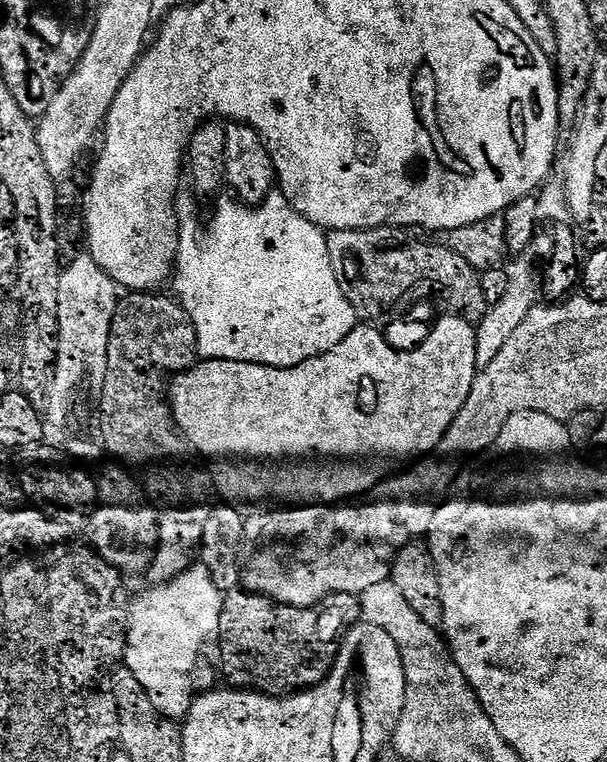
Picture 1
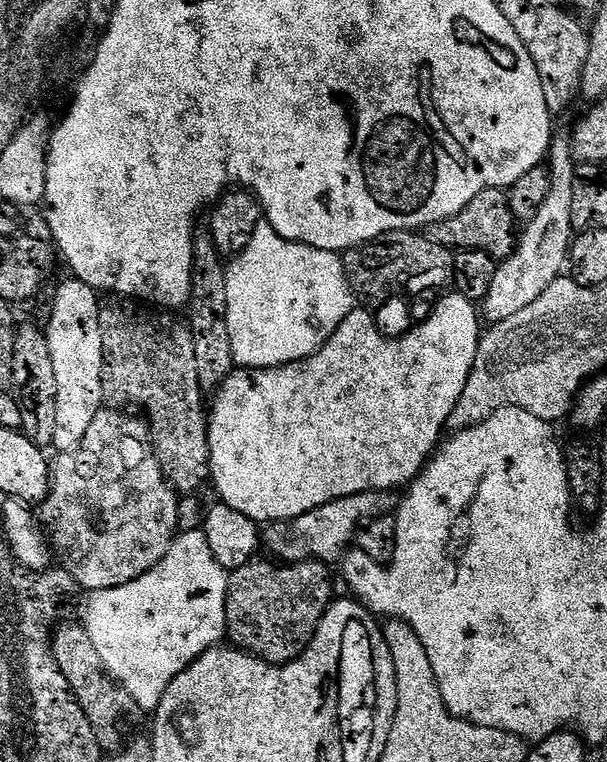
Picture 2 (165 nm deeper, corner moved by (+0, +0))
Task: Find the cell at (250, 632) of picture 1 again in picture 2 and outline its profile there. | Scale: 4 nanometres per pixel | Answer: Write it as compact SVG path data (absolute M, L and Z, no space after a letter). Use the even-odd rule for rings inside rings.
M260 558L235 573L235 584L228 598L226 636L235 647L247 650L268 663L279 666L297 660L307 651L328 608L334 603L334 595L332 596L332 584L327 580L329 568L327 563L310 559L298 564L272 564L267 564Z

